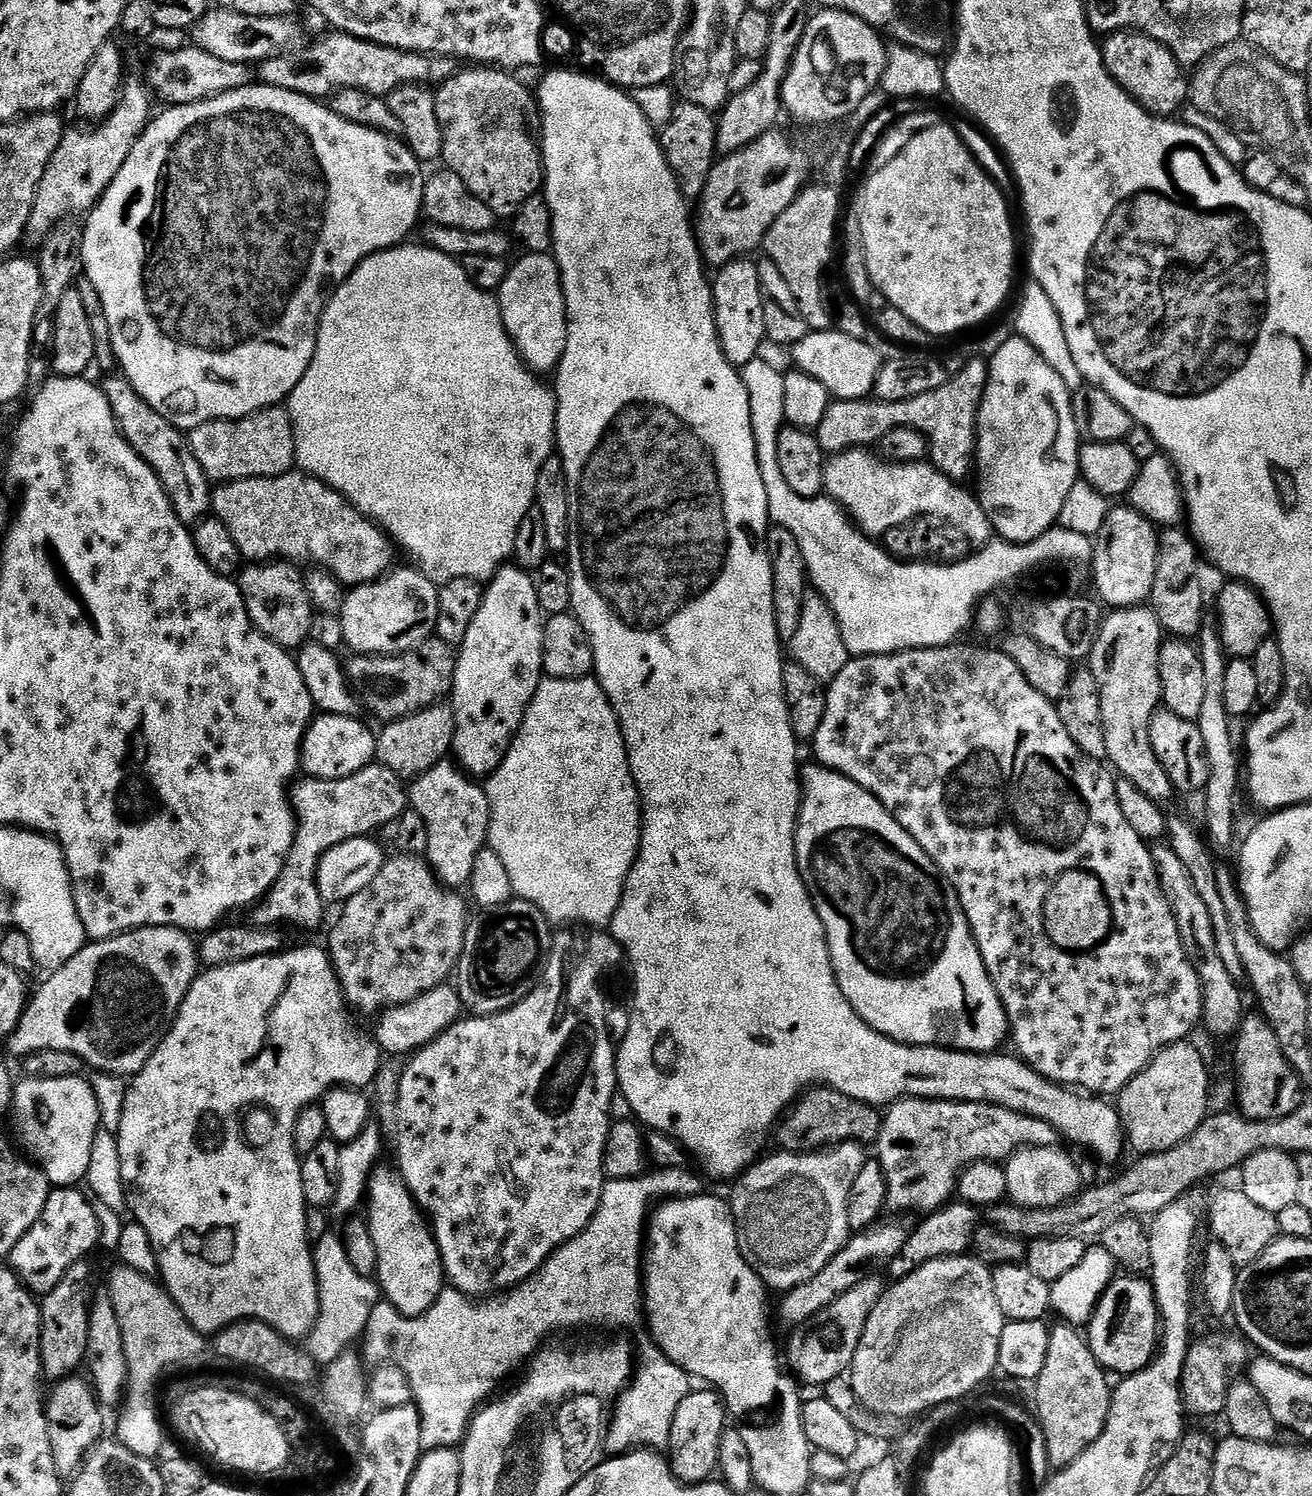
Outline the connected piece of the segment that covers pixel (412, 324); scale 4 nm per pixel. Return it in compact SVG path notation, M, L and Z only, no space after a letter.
M413 242L405 243L403 246L388 248L384 252L375 252L373 256L367 256L355 270L348 276L348 281L341 284L335 292L332 293L328 305L324 308L324 315L320 318L320 329L316 332L316 349L314 350L314 358L310 362L310 366L306 370L306 374L302 374L302 382L298 382L298 386L294 386L292 393L288 395L286 407L290 418L292 419L292 429L294 430L294 442L296 443L296 464L299 471L307 472L308 475L318 478L322 482L326 482L334 490L338 490L345 496L368 520L373 520L383 528L389 536L392 537L397 549L401 553L408 552L408 556L413 565L419 571L424 573L426 578L430 578L430 582L442 585L446 582L454 582L454 578L470 578L487 582L505 567L513 559L512 551L514 550L514 538L518 538L518 526L522 526L522 518L526 518L526 514L533 508L536 502L536 487L538 486L538 474L542 470L542 466L554 454L554 445L556 443L556 393L551 387L548 388L543 384L541 377L533 372L523 358L520 357L520 351L514 346L514 342L510 338L510 334L506 330L506 326L502 322L502 310L500 309L499 299L491 292L484 292L475 282L468 277L467 270L459 259L442 254L437 248L431 246L423 246L419 248Z

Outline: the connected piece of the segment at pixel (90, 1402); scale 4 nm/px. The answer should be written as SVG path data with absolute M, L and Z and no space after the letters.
M73 1374L64 1380L55 1381L46 1396L44 1413L48 1427L50 1450L56 1463L56 1471L68 1478L75 1473L86 1454L105 1435L105 1409L96 1398L92 1385L83 1375Z

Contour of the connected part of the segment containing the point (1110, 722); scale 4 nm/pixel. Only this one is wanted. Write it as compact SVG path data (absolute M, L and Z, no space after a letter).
M1151 607L1118 608L1105 615L1098 642L1094 642L1094 650L1086 661L1098 682L1102 698L1107 763L1123 779L1134 782L1134 786L1138 786L1146 798L1161 806L1167 805L1167 800L1174 796L1174 789L1170 774L1162 770L1162 762L1158 762L1158 754L1154 754L1150 726L1156 713L1161 711L1164 698L1160 648L1165 639L1166 633Z

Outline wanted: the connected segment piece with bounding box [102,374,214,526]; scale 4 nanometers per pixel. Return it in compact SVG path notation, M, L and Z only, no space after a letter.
M112 374L103 381L106 402L110 402L110 410L114 410L114 418L120 427L120 433L130 442L130 446L150 465L154 474L162 482L178 518L183 524L195 526L212 512L213 481L208 479L206 470L194 458L189 437L179 428L175 428L169 420L162 418L138 390L123 374Z

